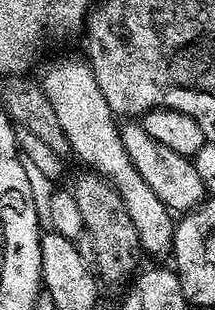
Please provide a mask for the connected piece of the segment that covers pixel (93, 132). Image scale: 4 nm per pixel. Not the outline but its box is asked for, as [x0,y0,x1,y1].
[39,58,175,255]

